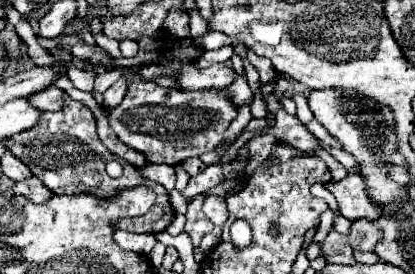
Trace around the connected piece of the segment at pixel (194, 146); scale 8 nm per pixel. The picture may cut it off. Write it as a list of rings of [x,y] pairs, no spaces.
[[[69,23],[63,31],[67,43],[77,61],[89,65],[103,65],[107,71],[119,71],[127,81],[127,95],[121,105],[109,113],[109,123],[115,135],[129,147],[147,155],[149,163],[177,165],[189,157],[199,157],[205,151],[213,151],[223,139],[229,123],[237,117],[237,105],[227,95],[227,89],[201,89],[195,93],[179,93],[179,89],[159,87],[153,81],[139,77],[133,67],[117,67],[115,59],[101,49],[99,45],[87,45],[75,35],[73,25]]]

